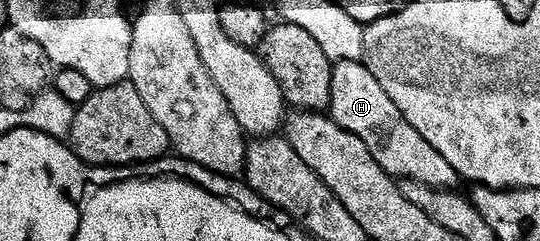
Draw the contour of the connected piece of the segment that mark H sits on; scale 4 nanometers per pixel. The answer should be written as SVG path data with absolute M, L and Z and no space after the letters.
M340 61L334 65L332 99L328 116L337 125L344 127L344 131L352 131L352 135L356 135L356 139L368 143L368 151L372 151L372 159L376 159L376 163L380 163L380 167L384 167L384 171L389 177L415 181L433 189L454 191L459 188L460 178L452 167L452 163L448 163L448 159L444 159L444 155L440 155L440 151L436 151L436 147L432 147L432 143L428 143L428 139L424 139L424 135L420 135L420 131L416 131L416 127L412 127L408 123L408 119L404 119L400 107L396 107L396 103L392 103L388 91L384 91L384 87L380 87L380 83L376 83L376 75L372 75L372 71L368 71L368 67L362 61Z

